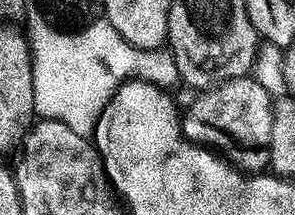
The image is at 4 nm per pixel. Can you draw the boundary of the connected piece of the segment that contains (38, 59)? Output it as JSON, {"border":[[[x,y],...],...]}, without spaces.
{"border":[[[98,17],[94,23],[86,25],[82,31],[60,31],[52,27],[52,22],[45,18],[41,23],[33,23],[33,46],[31,53],[31,77],[33,78],[33,92],[35,93],[35,112],[41,119],[54,119],[74,133],[89,137],[98,129],[106,107],[113,100],[113,95],[125,84],[132,80],[141,80],[146,84],[153,84],[158,89],[168,89],[174,82],[178,82],[177,66],[172,54],[165,49],[145,50],[131,45],[111,25],[109,20]]]}

